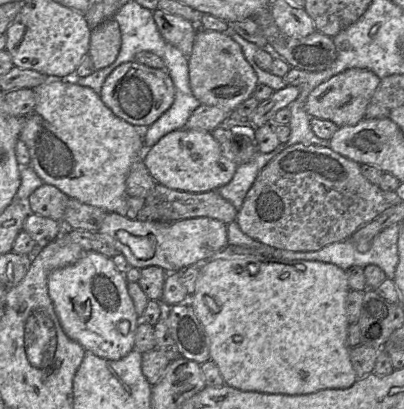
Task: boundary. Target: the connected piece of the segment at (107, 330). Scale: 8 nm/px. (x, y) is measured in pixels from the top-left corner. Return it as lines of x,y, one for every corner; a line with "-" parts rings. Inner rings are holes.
85,252
75,264
53,270
48,276
48,294
64,333
86,352
107,359
119,360
134,349
136,329
141,318
135,311
127,290
125,275
118,271
112,258
100,253

